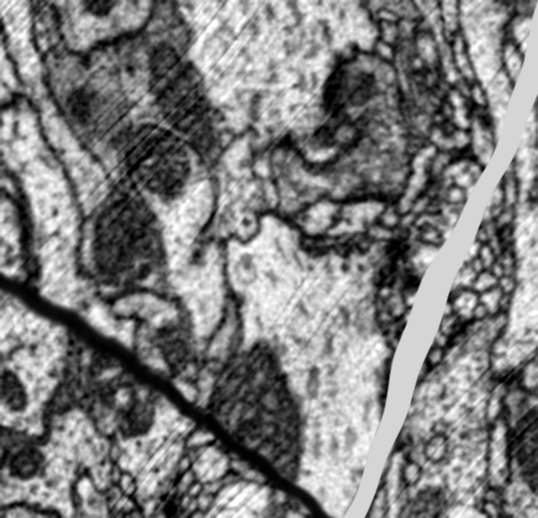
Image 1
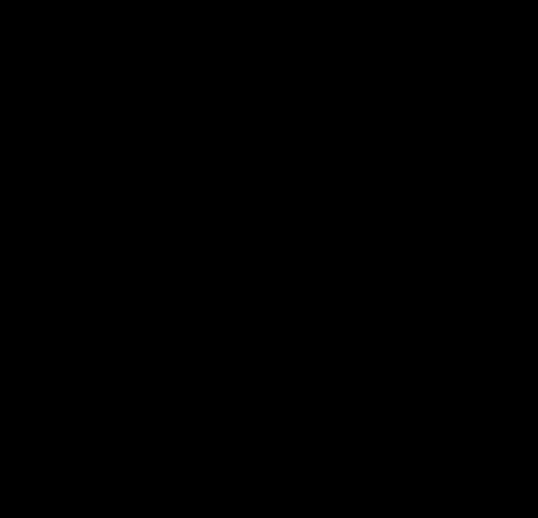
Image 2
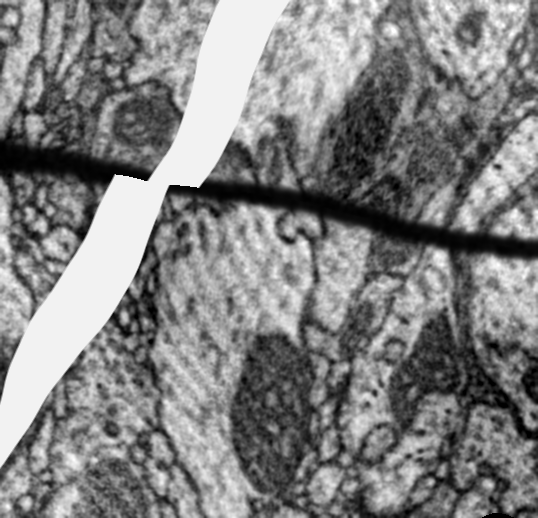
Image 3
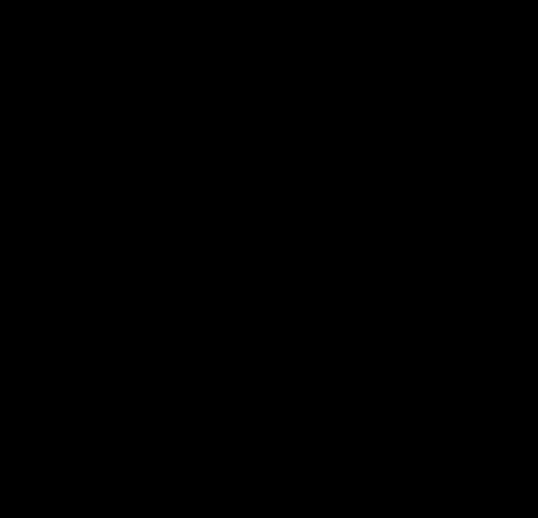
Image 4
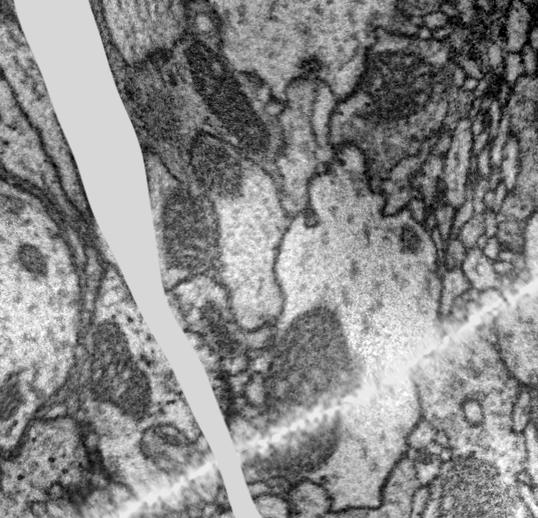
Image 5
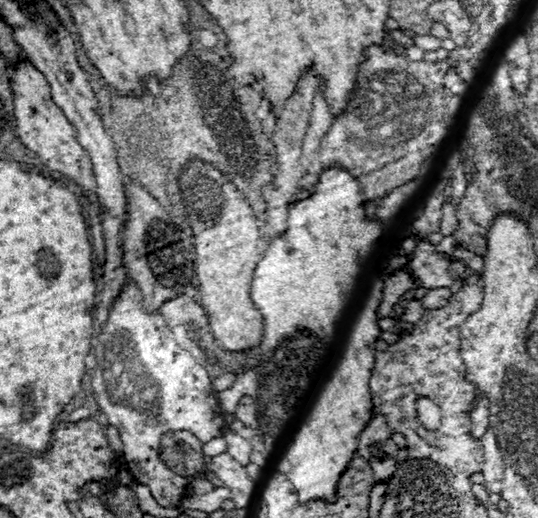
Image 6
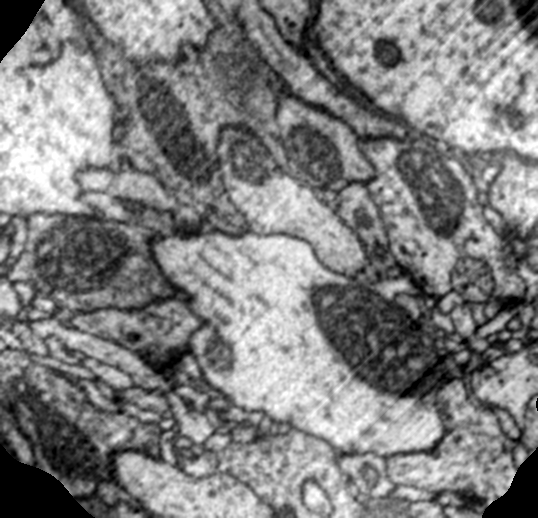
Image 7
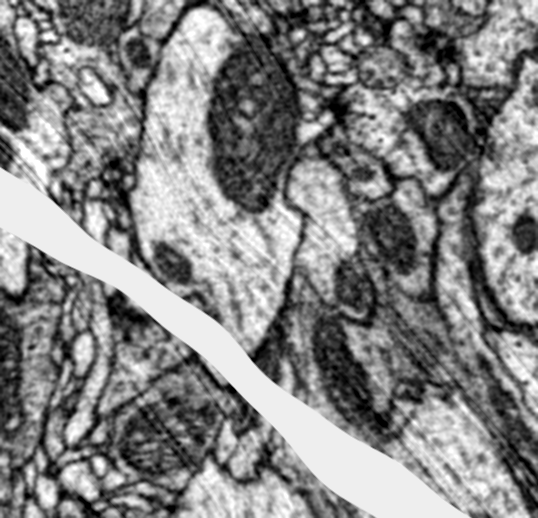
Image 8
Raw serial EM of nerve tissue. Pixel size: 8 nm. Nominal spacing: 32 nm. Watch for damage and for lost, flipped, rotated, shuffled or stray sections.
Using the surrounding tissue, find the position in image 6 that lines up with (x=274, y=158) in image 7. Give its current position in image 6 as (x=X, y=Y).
(x=190, y=224)

